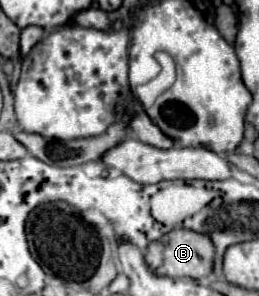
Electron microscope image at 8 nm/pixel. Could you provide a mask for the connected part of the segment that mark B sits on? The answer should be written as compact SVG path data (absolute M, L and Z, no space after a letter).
M171 230L163 238L147 246L145 264L157 276L199 280L203 276L209 276L209 272L213 270L213 254L215 254L215 248L211 246L209 238L203 238L203 234L195 234L193 230Z

